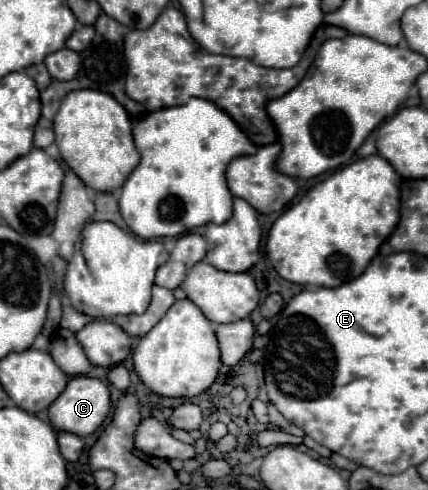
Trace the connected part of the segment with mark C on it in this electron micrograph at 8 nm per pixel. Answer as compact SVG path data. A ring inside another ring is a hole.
M74 376L66 384L66 388L58 396L58 400L54 400L54 404L48 408L48 418L50 418L52 426L58 430L66 430L76 436L88 436L102 426L102 422L106 420L106 416L110 412L110 406L112 406L110 390L102 380L90 378L90 376Z

